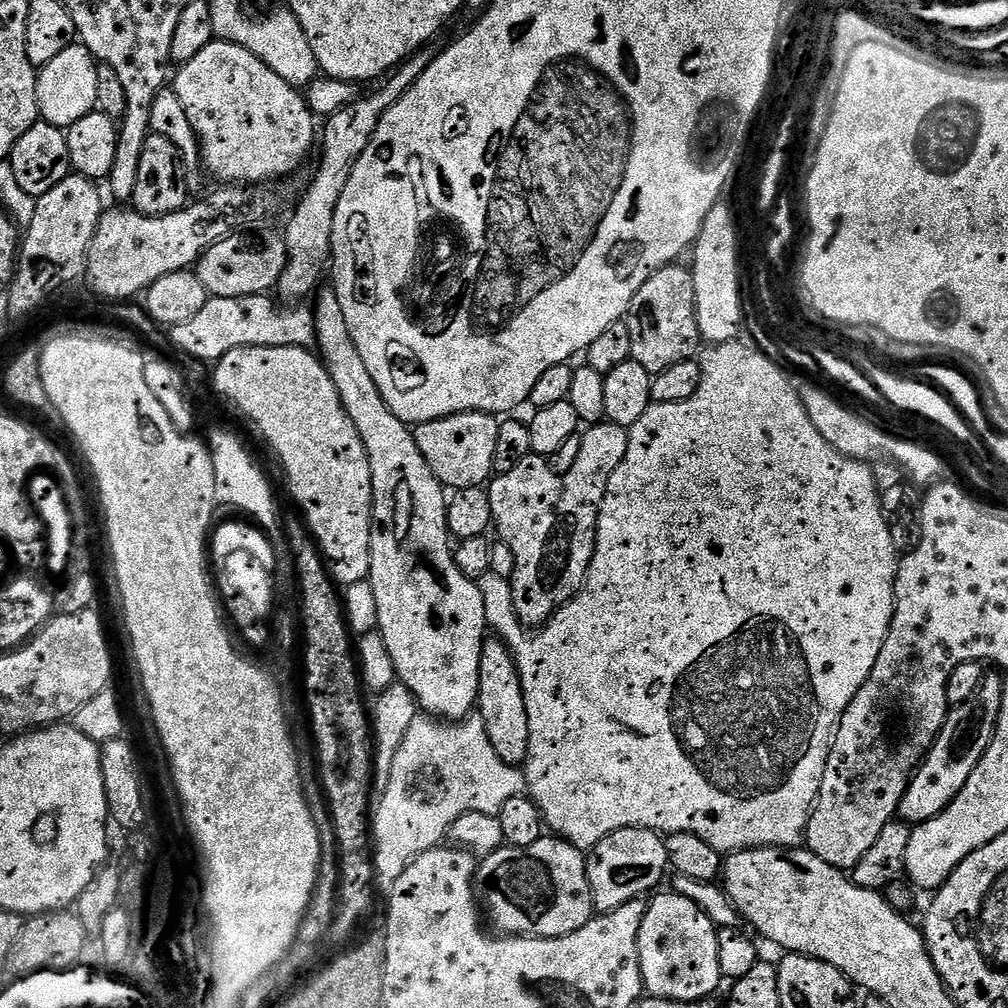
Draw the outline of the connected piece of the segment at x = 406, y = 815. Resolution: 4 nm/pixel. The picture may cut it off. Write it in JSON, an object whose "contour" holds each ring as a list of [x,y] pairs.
{"contour":[[[479,714],[469,715],[461,721],[442,721],[442,728],[434,728],[434,748],[430,748],[426,756],[398,756],[391,763],[391,770],[394,774],[390,774],[386,790],[379,793],[370,824],[376,884],[384,890],[392,889],[398,878],[402,878],[402,870],[406,870],[418,854],[437,847],[451,824],[454,824],[452,834],[457,845],[474,852],[480,850],[482,854],[496,851],[504,841],[499,819],[502,806],[506,806],[510,798],[526,792],[523,771],[517,765],[507,764],[498,758],[494,746],[490,746],[490,738],[486,738],[486,726]]]}

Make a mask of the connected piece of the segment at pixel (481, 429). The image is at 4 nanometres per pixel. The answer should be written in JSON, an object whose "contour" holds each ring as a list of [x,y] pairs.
{"contour":[[[459,412],[446,418],[415,425],[414,435],[426,466],[445,489],[479,488],[493,479],[494,449],[498,443],[500,420],[487,412]]]}

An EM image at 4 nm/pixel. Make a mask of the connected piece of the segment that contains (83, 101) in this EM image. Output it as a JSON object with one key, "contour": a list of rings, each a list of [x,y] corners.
{"contour":[[[79,42],[62,50],[58,58],[46,62],[46,66],[39,69],[36,93],[40,119],[47,124],[66,130],[71,124],[78,122],[78,118],[86,118],[86,114],[90,114],[96,108],[98,98],[98,61],[92,51]]]}

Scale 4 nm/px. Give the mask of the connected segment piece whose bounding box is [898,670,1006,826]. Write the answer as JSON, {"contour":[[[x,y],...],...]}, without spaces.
{"contour":[[[989,671],[980,683],[980,689],[966,702],[955,705],[949,711],[938,738],[932,743],[932,749],[908,783],[898,813],[903,823],[915,826],[930,822],[930,818],[938,818],[938,814],[942,814],[942,810],[946,810],[946,806],[950,806],[950,802],[962,794],[962,786],[966,786],[970,774],[974,774],[974,766],[982,762],[982,754],[986,754],[998,726],[1002,690],[1006,686],[1006,680],[999,675],[1003,676],[999,671]]]}

